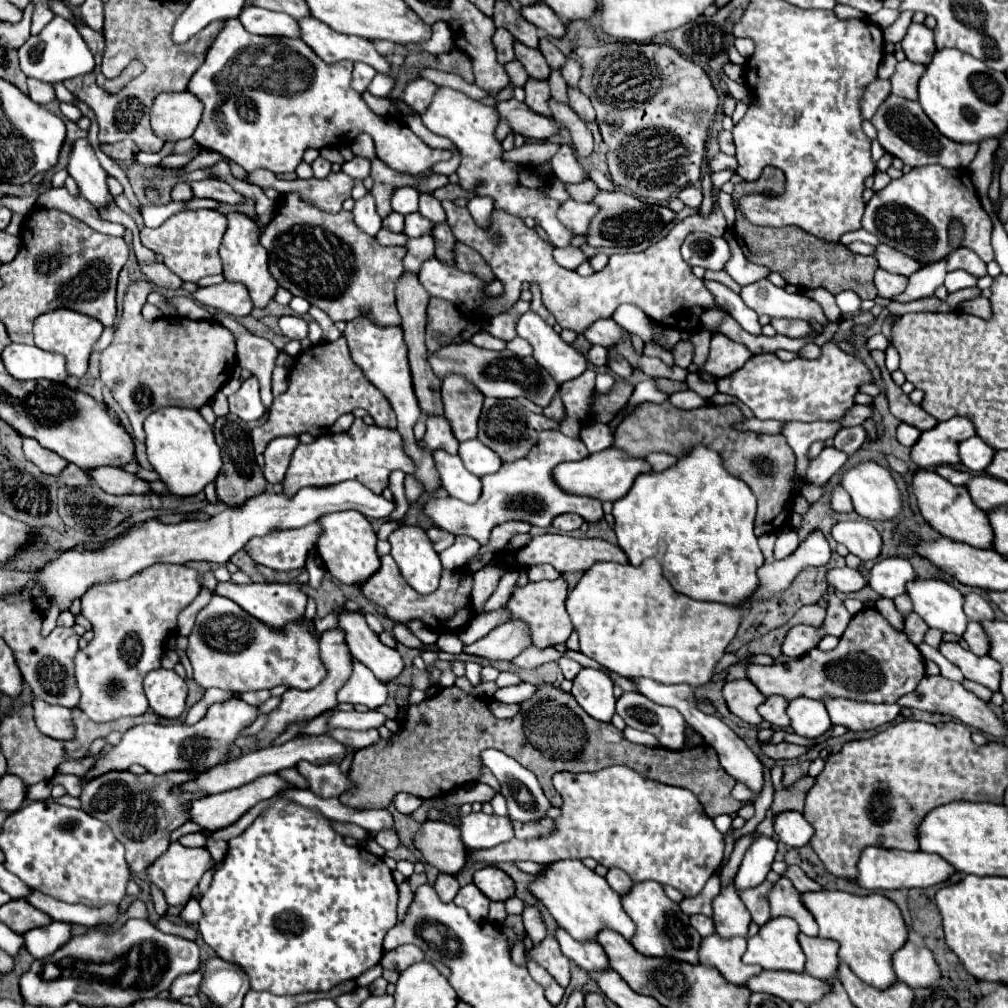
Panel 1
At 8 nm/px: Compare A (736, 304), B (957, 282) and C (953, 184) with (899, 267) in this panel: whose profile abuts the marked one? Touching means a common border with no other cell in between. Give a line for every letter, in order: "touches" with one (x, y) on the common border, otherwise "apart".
A: apart
B: apart
C: touches (902, 251)

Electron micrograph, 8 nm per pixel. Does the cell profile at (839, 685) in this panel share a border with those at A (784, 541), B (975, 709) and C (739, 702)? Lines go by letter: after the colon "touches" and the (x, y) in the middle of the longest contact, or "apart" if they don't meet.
A: apart
B: touches (910, 691)
C: touches (756, 687)

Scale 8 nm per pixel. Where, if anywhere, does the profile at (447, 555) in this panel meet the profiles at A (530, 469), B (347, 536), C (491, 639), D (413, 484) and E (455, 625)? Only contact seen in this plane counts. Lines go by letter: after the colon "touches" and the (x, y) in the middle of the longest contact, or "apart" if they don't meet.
A: touches (470, 537)
B: apart
C: apart
D: apart
E: touches (454, 569)

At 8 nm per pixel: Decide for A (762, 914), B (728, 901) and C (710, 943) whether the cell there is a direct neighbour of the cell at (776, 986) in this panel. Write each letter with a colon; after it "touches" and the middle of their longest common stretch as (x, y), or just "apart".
A: apart
B: apart
C: touches (752, 977)

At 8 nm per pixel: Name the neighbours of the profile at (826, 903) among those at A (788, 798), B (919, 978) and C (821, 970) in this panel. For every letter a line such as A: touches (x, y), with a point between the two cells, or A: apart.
A: apart
B: touches (892, 958)
C: touches (834, 941)

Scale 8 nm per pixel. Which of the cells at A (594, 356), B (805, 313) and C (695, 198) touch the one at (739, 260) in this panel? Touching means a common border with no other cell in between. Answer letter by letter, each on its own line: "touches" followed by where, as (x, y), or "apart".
A: apart
B: touches (752, 282)
C: apart

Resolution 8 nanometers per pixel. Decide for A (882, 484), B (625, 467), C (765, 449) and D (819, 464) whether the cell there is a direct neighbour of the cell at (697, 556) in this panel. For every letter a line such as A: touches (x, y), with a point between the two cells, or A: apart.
A: apart
B: touches (632, 484)
C: touches (732, 475)
D: apart

